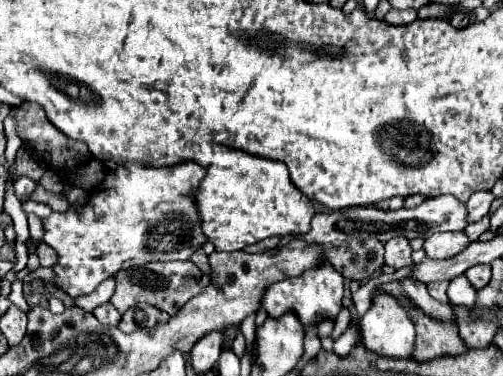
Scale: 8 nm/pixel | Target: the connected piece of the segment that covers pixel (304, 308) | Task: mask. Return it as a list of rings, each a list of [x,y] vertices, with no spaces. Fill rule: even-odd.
[[[321,263],[321,267],[309,269],[299,277],[291,277],[269,285],[261,305],[273,319],[279,319],[285,313],[293,313],[297,315],[301,325],[307,327],[307,325],[319,325],[323,319],[335,321],[341,311],[341,301],[343,301],[343,277],[335,269],[331,269],[329,263],[325,265]]]

